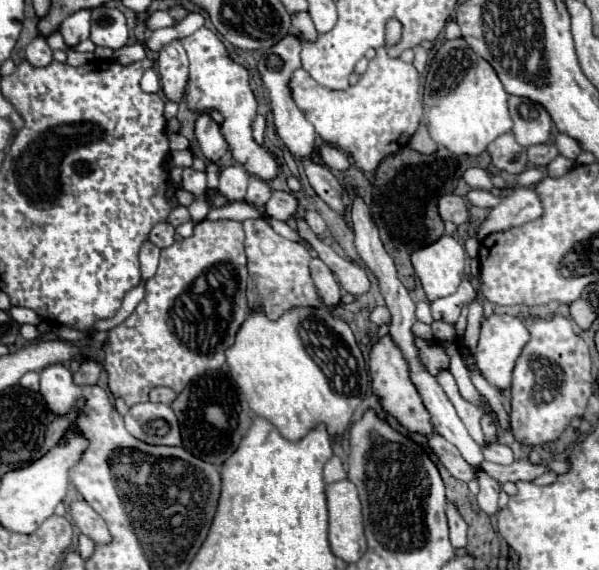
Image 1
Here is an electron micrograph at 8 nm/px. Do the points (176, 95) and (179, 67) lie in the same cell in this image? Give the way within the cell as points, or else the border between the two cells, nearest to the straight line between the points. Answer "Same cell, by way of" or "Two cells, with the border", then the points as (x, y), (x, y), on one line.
Same cell, by way of (180, 81)

